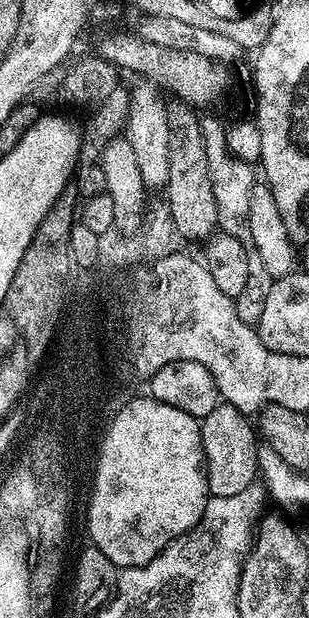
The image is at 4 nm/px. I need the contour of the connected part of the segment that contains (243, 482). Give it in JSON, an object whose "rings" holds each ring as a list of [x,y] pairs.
{"rings":[[[219,401],[218,406],[201,419],[202,454],[206,467],[206,483],[213,496],[236,496],[236,492],[244,492],[253,487],[255,478],[259,477],[258,451],[260,438],[256,426],[247,415],[242,414],[234,406]]]}

